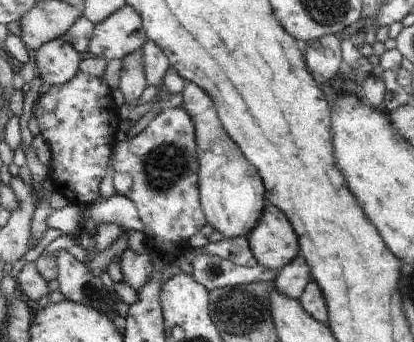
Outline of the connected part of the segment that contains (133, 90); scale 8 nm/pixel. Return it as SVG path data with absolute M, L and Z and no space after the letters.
M143 49L127 55L122 62L123 69L119 89L124 95L125 104L135 107L139 103L139 99L143 97L143 91L148 85Z

